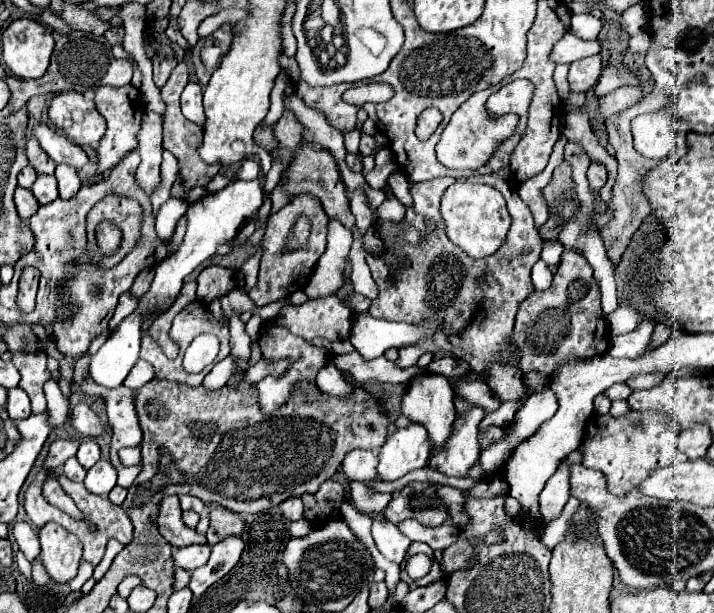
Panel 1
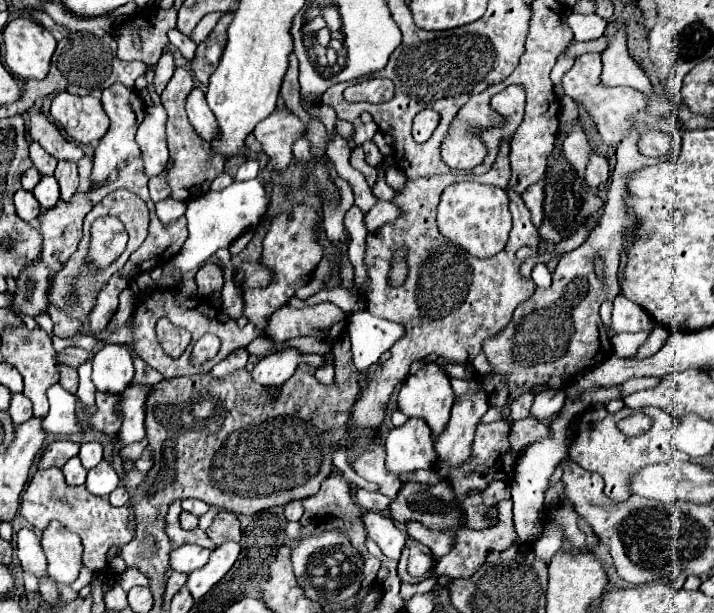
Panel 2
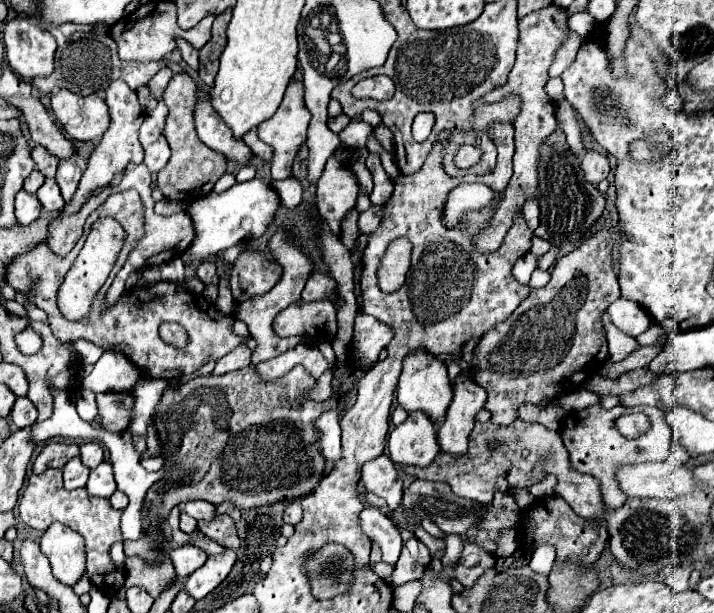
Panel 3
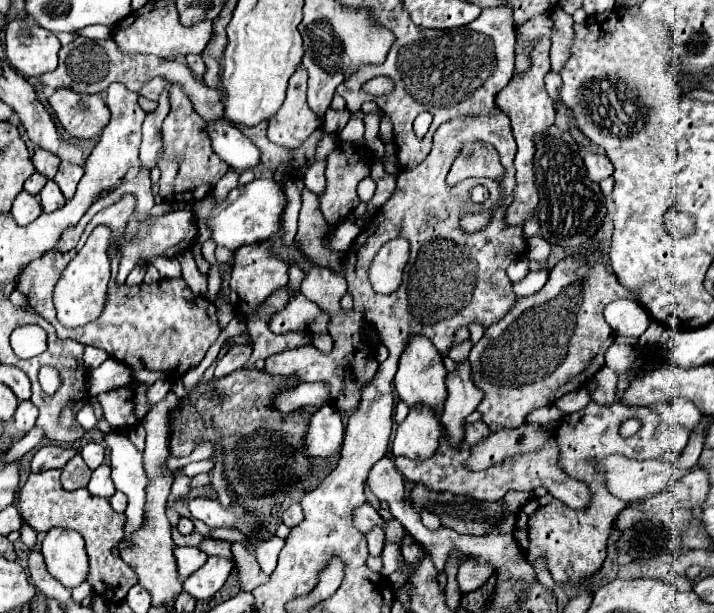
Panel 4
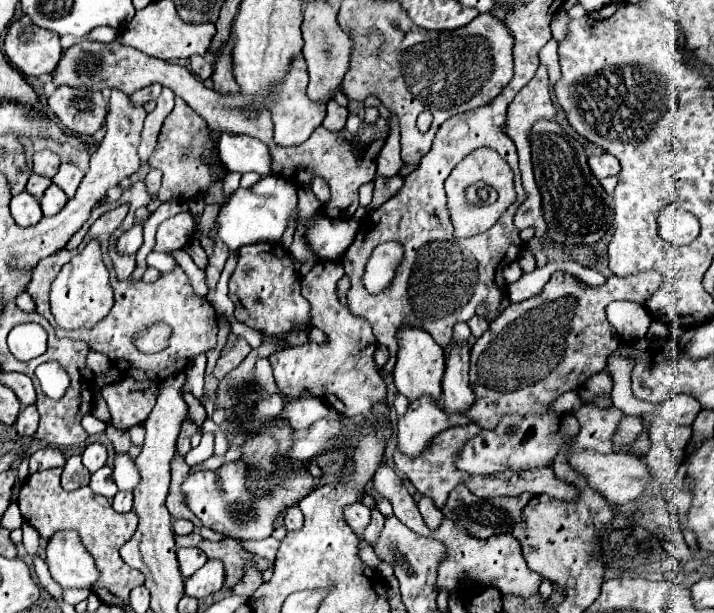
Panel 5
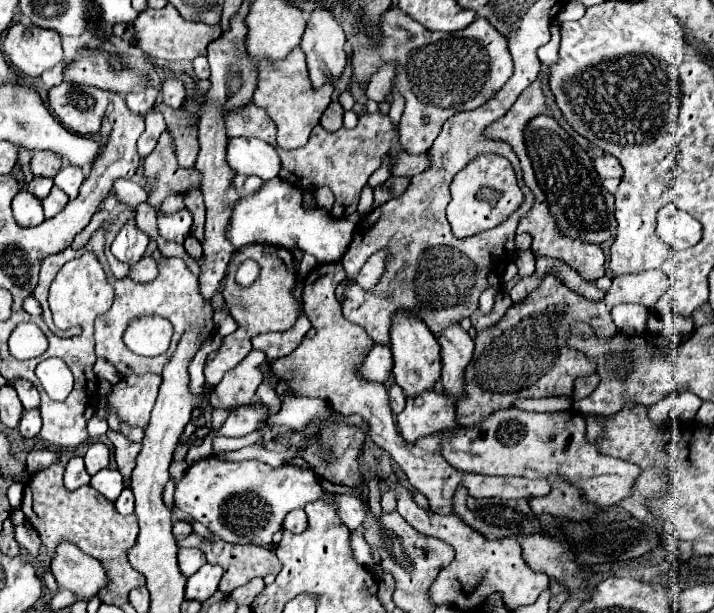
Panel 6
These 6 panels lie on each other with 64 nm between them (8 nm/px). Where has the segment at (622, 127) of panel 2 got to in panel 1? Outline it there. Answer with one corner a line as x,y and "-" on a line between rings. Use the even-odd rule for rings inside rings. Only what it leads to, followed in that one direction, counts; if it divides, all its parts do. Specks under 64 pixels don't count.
588,56
588,58
572,62
568,72
570,92
586,94
586,92
594,90
594,84
596,84
600,72
602,72
600,70
600,56
-
616,88
614,92
600,96
598,102
600,102
600,114
604,118
604,126
608,124
610,116
616,116
616,114
632,108
640,100
642,100
640,88

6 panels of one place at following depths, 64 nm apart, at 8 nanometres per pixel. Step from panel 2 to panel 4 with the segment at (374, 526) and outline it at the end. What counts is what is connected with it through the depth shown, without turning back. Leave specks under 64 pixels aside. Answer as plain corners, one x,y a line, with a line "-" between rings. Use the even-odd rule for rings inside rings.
362,504
360,508
356,508
356,512
352,512
352,520
360,532
368,532
374,524
382,524
382,528
386,526
386,522
378,514
378,510
370,504
-
386,546
384,548
384,552
382,552
382,570
380,570
380,574
384,574
386,578
398,568
398,560
396,560
396,556
398,556
398,548
396,546

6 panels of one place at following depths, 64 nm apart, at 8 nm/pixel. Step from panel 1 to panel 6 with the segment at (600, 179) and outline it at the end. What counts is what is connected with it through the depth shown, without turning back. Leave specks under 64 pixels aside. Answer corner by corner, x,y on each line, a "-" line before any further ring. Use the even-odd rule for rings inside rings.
604,154
604,156
596,158
594,166
596,166
596,172
600,174
600,178
620,178
622,176
620,162
610,154

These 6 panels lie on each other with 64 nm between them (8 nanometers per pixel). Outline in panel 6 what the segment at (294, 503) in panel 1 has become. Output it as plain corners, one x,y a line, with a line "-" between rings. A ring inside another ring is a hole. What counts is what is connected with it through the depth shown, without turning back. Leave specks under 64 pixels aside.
292,510
286,520
284,520
284,528
294,532
294,534
300,534
308,528
308,518
306,518
306,512
304,510

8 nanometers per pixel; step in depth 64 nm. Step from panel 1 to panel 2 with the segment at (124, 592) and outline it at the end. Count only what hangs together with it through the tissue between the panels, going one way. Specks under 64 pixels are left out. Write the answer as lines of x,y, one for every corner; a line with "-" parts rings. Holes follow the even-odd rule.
126,568
120,576
120,586
124,590
130,590
132,586
150,586
150,578
142,574
138,568

